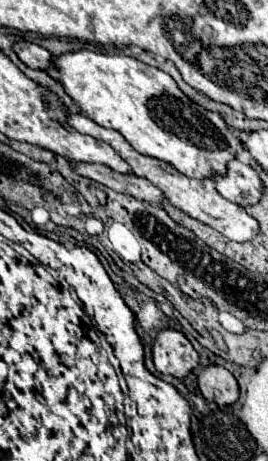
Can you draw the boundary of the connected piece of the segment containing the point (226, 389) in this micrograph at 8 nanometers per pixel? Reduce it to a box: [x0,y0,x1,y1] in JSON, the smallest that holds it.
[197,366,239,406]

